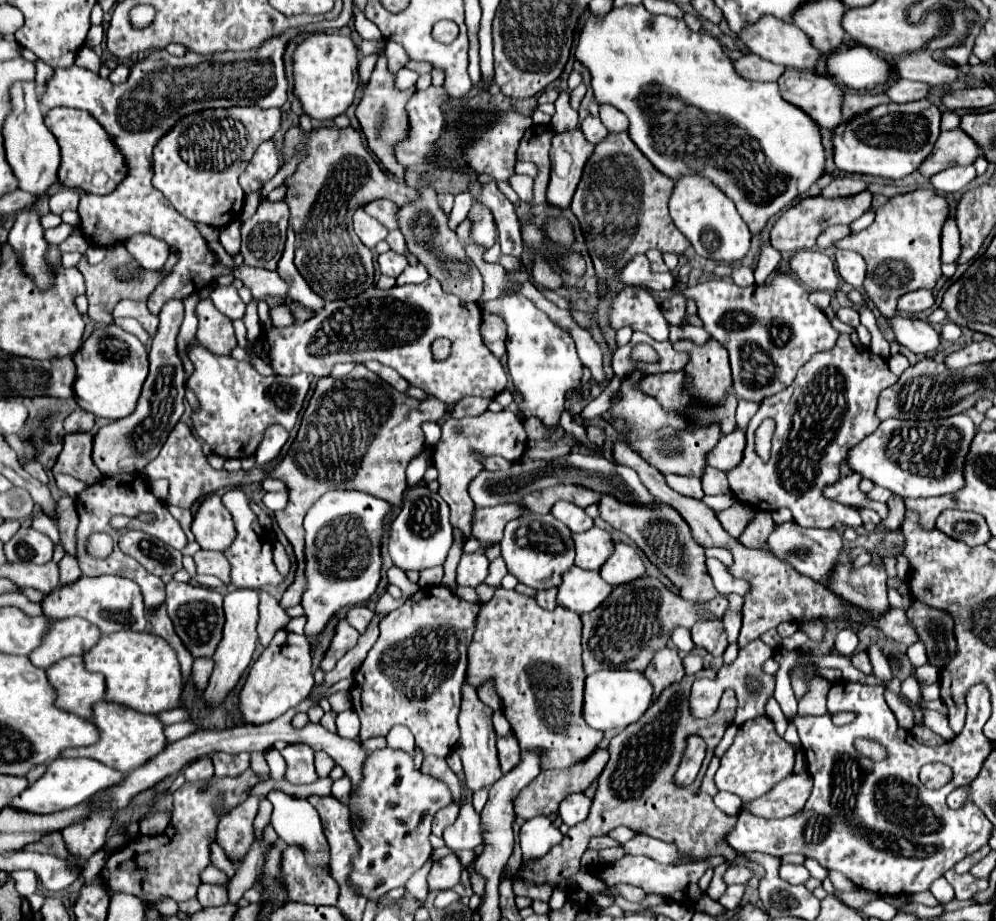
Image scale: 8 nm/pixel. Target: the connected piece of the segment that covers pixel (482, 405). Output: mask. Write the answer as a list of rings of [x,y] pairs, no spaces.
[[[465,397],[455,404],[450,416],[461,419],[465,416],[477,416],[484,413],[493,398]]]

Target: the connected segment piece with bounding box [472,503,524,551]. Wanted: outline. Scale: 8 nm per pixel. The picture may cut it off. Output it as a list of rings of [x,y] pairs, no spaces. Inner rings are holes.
[[[504,503],[496,507],[484,507],[476,509],[474,513],[474,525],[472,525],[472,535],[482,543],[482,551],[498,543],[502,539],[502,531],[508,521],[524,515],[524,507],[520,503]]]

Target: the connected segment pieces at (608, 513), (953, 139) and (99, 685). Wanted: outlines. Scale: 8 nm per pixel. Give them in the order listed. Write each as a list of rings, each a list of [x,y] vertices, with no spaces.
[[[606,495],[600,499],[600,515],[614,529],[626,533],[646,553],[650,563],[654,563],[674,583],[682,599],[704,603],[718,595],[710,575],[706,573],[704,547],[696,543],[688,523],[682,519],[682,515],[676,509],[672,509],[666,503],[660,503],[656,509],[634,503],[630,505]]]
[[[962,129],[942,131],[936,141],[934,153],[930,153],[930,157],[922,163],[920,171],[922,175],[932,177],[956,165],[972,165],[978,155],[980,155],[980,147]]]
[[[82,657],[62,659],[46,673],[58,695],[56,705],[84,719],[92,719],[94,705],[102,701],[106,693],[104,677],[100,673],[90,673],[84,667]]]

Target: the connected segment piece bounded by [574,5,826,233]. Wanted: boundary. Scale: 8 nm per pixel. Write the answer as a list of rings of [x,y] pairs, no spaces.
[[[642,5],[612,7],[610,13],[606,13],[604,17],[596,17],[596,15],[588,13],[584,27],[580,29],[580,35],[578,35],[578,45],[574,47],[574,55],[592,75],[594,99],[598,101],[598,105],[612,105],[630,119],[628,135],[636,143],[636,147],[652,161],[654,167],[674,179],[678,179],[682,173],[702,173],[704,177],[710,177],[736,203],[738,213],[742,215],[742,219],[746,221],[746,225],[750,227],[752,233],[758,233],[770,217],[774,217],[778,211],[782,211],[786,205],[790,205],[790,201],[794,201],[798,195],[802,195],[806,189],[810,189],[812,183],[816,183],[826,173],[826,151],[822,145],[822,135],[820,135],[820,127],[812,121],[812,117],[806,115],[800,107],[788,103],[782,97],[778,83],[758,83],[758,81],[748,81],[748,79],[740,77],[734,71],[730,57],[720,47],[718,39],[710,37],[708,33],[690,31],[688,25],[684,23],[684,19],[676,19],[676,17],[668,17],[668,15],[654,17]]]

